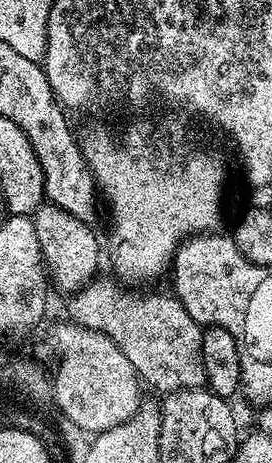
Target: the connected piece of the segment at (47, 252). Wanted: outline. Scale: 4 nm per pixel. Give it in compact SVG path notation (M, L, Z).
M50 202L39 204L37 210L32 213L31 219L46 271L55 286L57 284L65 288L65 291L71 292L82 287L96 275L99 264L99 244L86 221L73 217Z

